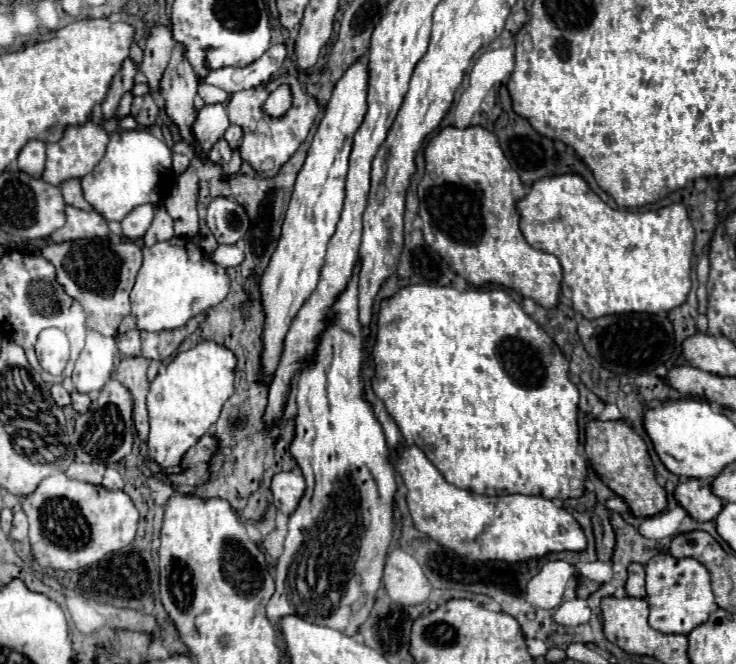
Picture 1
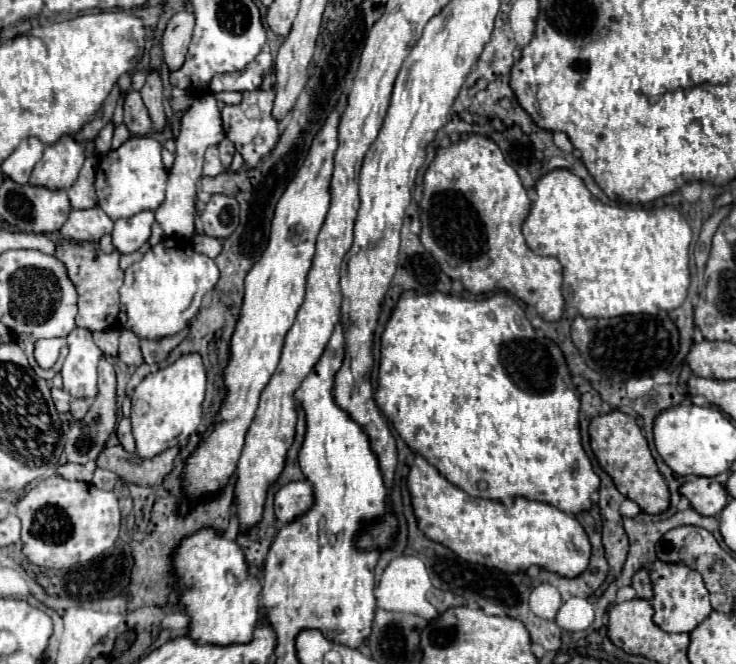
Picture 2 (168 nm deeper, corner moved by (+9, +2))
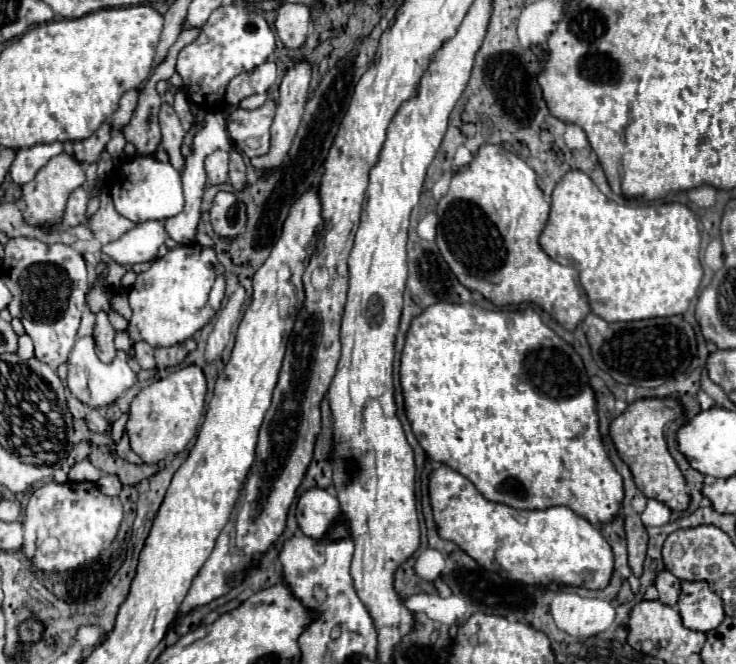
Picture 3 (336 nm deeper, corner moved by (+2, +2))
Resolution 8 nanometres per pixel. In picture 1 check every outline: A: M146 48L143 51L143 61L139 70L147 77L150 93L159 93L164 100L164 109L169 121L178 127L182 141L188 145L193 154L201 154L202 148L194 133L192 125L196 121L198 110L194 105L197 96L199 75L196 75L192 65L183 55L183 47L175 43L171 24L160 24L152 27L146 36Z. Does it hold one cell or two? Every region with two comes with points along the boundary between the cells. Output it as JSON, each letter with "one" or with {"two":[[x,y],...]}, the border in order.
{"A":{"two":[[175,43],[162,73],[157,91]]}}

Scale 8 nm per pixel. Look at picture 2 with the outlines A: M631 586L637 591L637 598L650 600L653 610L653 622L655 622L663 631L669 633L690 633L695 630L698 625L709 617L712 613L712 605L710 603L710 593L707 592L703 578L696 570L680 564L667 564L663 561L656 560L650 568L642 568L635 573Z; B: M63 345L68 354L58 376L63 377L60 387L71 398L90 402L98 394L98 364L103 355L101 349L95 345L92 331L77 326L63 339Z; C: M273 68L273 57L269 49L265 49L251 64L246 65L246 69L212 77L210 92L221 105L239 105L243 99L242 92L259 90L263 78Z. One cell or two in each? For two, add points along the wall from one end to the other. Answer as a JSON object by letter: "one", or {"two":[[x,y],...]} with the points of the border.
{"A":{"two":[[649,569],[649,578],[653,590],[652,600]]},"B":"one","C":{"two":[[241,92],[219,91],[214,94]]}}

